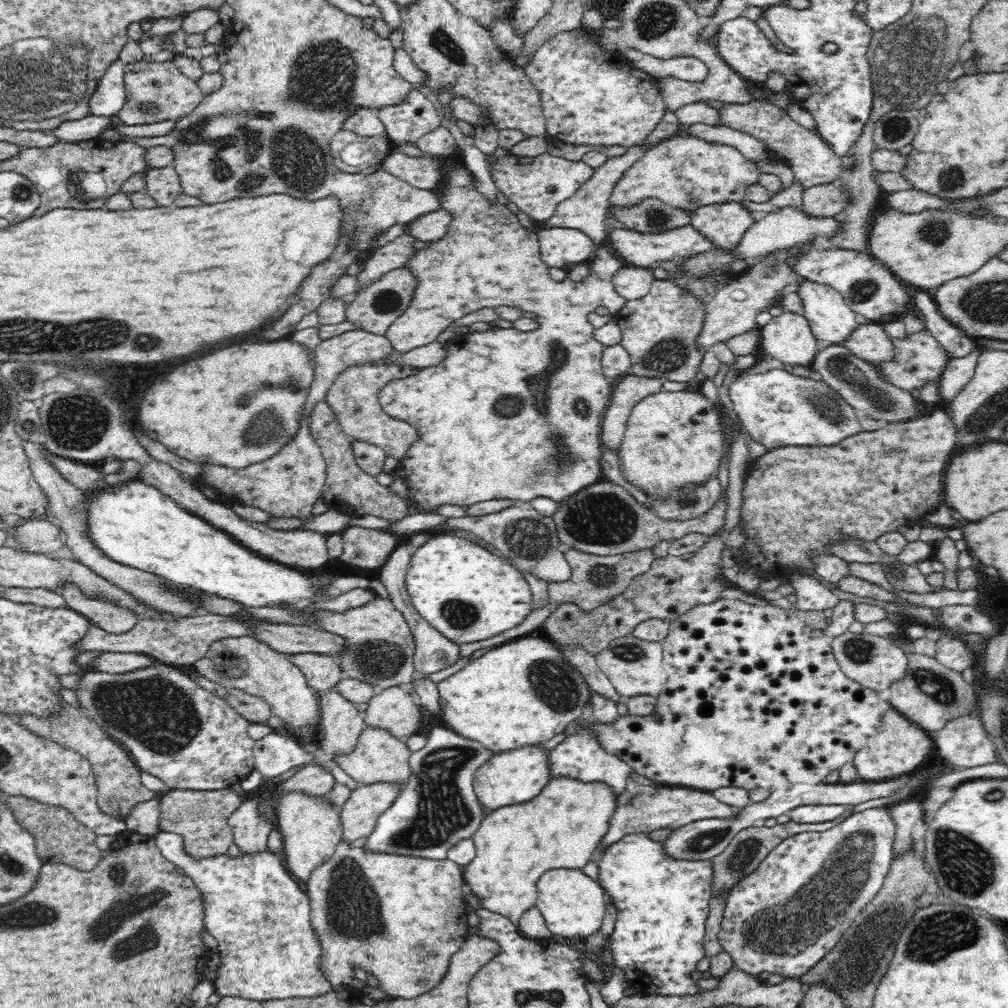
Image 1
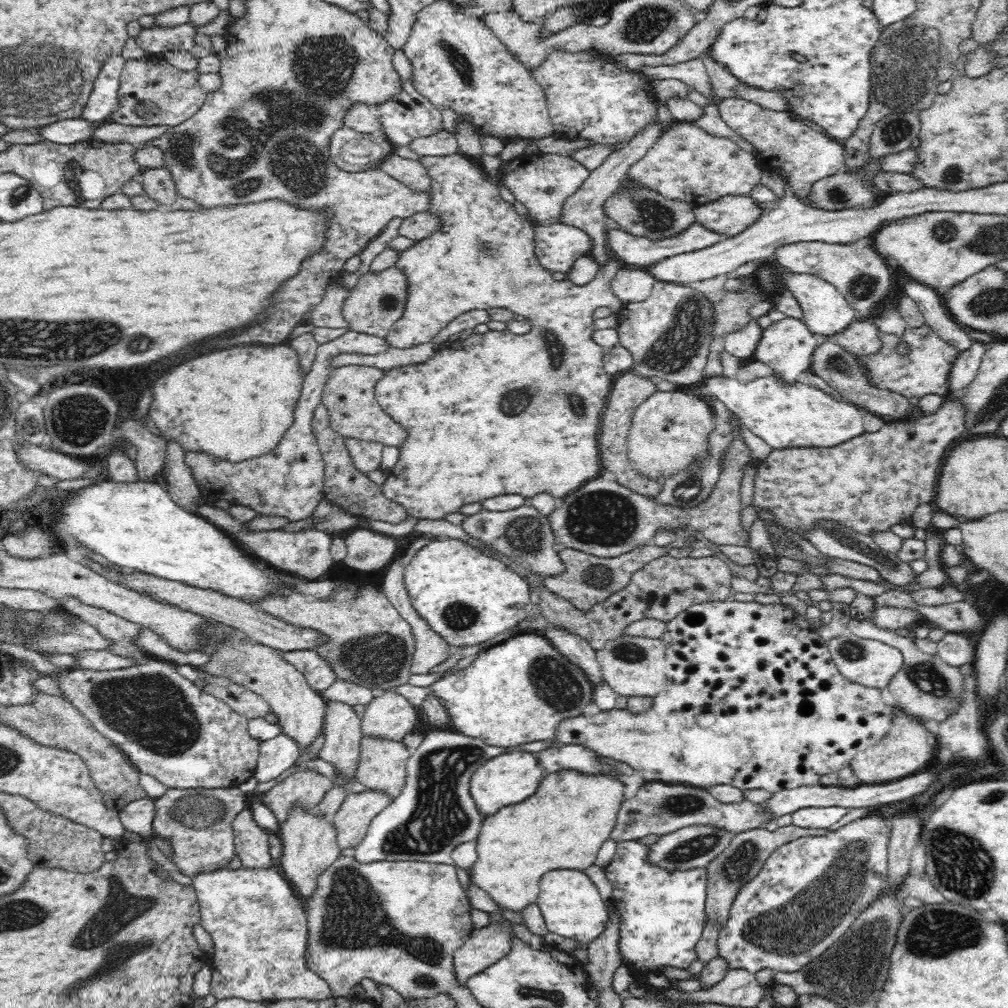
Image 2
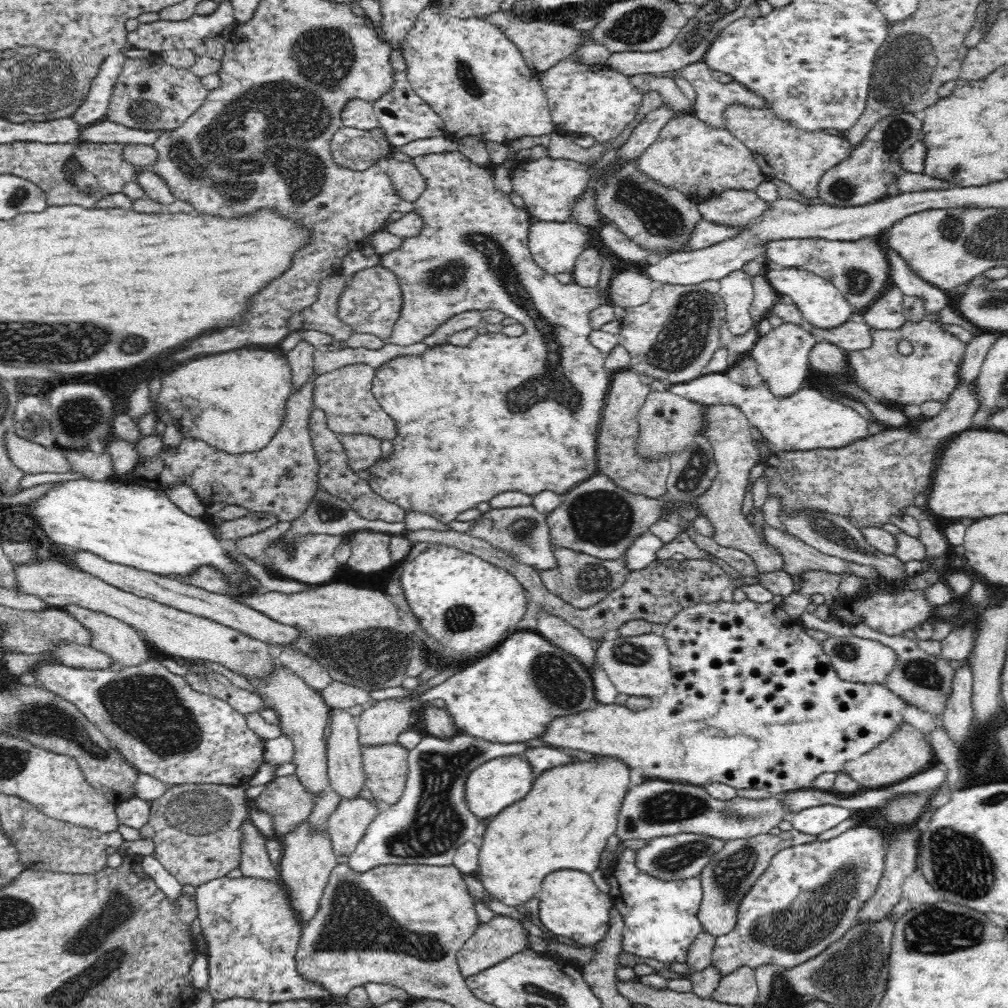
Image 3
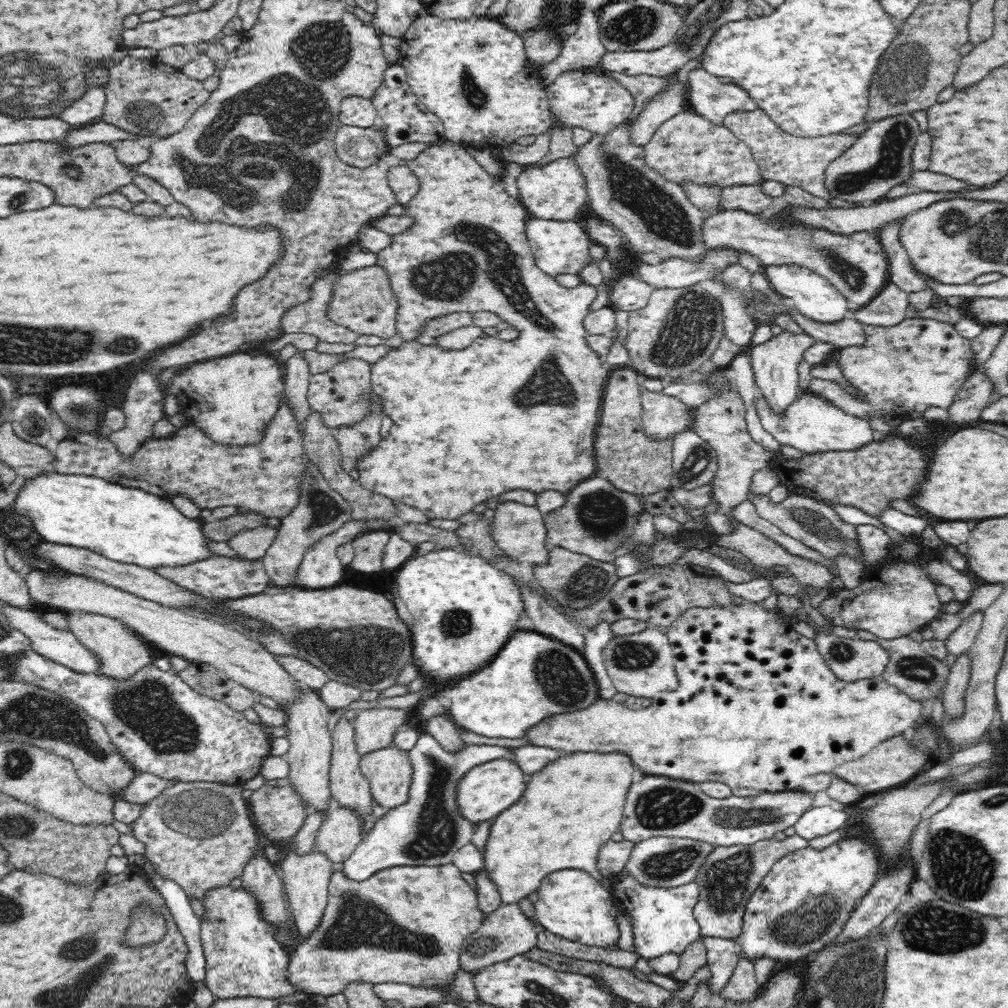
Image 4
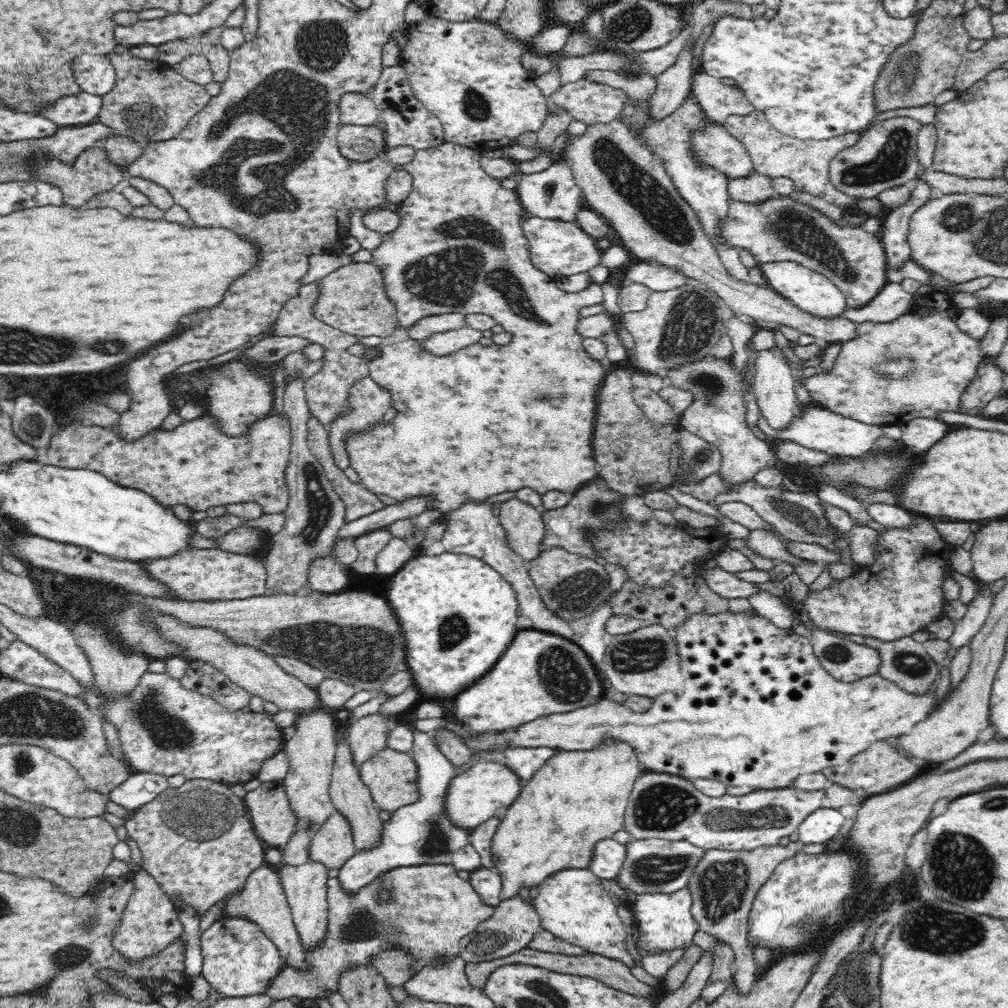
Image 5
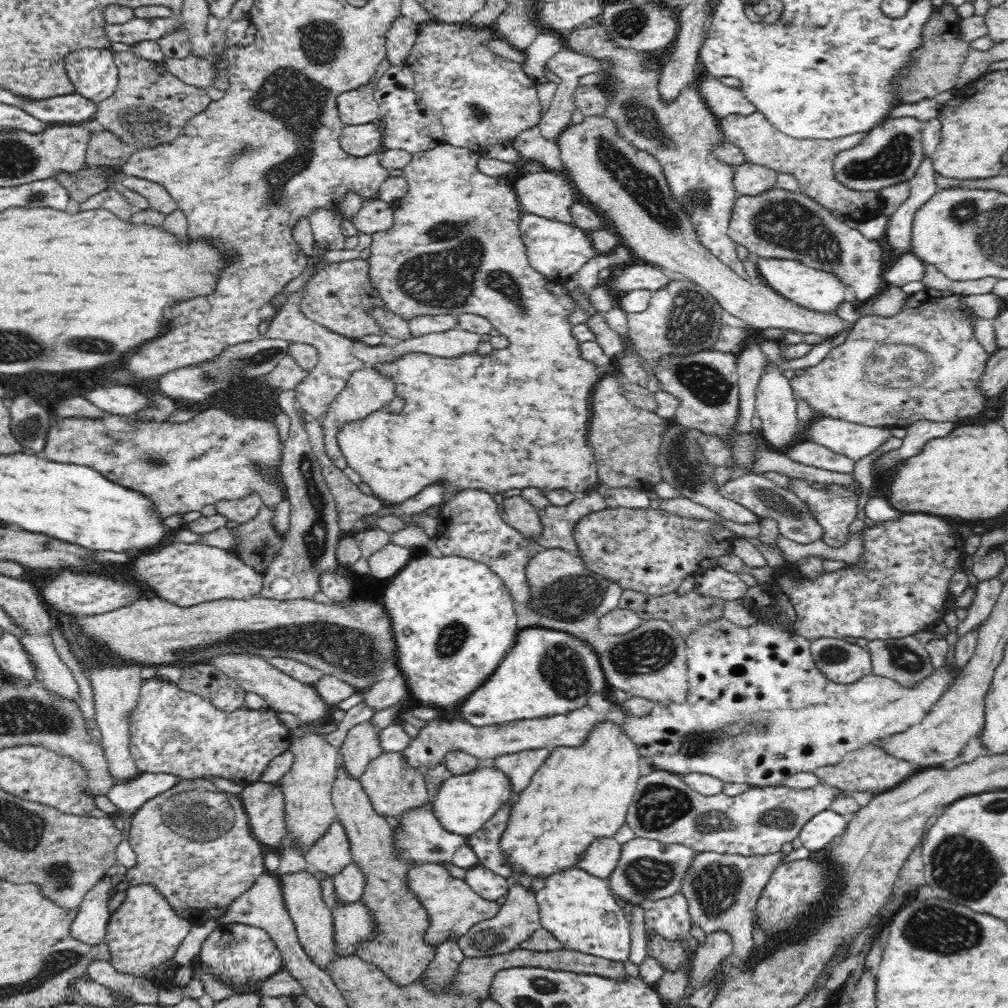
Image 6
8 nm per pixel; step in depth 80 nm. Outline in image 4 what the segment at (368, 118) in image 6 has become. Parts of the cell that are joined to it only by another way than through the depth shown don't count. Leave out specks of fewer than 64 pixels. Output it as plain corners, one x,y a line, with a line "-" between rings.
346,96
341,102
339,120
342,125
370,128
378,123
376,107
370,98

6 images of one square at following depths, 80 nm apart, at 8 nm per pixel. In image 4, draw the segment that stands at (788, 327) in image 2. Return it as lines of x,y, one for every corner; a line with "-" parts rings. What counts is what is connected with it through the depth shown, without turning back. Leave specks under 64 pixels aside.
783,331
780,335
770,339
769,342
752,348
752,352
750,352
751,365
758,395
766,399
766,403
770,405
770,409
774,411
777,418
782,418
786,414
785,410
799,397
796,366
803,361
803,353
816,342
816,339
804,332
792,334

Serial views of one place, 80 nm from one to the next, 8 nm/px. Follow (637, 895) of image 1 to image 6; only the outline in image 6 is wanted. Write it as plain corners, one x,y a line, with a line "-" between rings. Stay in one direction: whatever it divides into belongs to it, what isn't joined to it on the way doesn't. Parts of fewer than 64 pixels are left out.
678,892
656,902
646,901
642,904
645,916
646,932
655,932
666,940
691,938
690,924
693,924
687,901

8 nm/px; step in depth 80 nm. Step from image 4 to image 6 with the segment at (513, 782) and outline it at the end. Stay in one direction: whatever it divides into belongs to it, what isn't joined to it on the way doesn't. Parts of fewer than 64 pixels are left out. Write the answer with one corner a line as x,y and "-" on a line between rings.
482,768
464,776
448,776
434,794
432,813
443,830
467,839
479,832
512,796
510,780
502,772
494,768

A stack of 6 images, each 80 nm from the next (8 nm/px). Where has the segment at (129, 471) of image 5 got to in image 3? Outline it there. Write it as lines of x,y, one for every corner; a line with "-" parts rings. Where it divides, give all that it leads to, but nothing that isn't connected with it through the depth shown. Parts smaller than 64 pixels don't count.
314,376
297,392
292,393
284,408
284,419
280,429
274,432
272,440
256,452
228,454
206,444
199,438
183,436
175,447
162,446
154,456
140,456
140,461
128,476
119,476
112,464
112,455
107,452
107,445
102,452
93,452
88,448
58,447
70,463
70,472
82,476
124,484
144,485
156,491
168,490
177,484
186,484
202,499
210,509
219,506
236,505
249,512
263,512
276,516
279,521
298,518
312,496
316,494
318,478
318,461
310,441
309,419
314,408
312,388

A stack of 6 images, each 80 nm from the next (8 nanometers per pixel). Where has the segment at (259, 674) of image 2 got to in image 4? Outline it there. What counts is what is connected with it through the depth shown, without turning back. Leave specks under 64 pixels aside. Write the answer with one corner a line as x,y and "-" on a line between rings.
310,688
305,690
301,699
288,703
284,709
287,712
285,725
288,732
286,737
289,740
288,752
283,755
289,765
287,778
309,813
318,811
328,814
335,807
329,788
333,742
328,720
333,714
333,709
326,706
319,694

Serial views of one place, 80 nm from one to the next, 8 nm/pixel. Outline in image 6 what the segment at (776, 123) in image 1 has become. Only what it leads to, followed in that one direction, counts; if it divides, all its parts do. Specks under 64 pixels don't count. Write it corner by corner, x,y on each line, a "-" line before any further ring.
758,111
748,116
725,116
720,120
719,126
726,140
736,145
744,153
746,160
773,168
778,173
793,174
797,178
799,191
811,196
832,212
844,216
850,223
870,220
882,213
883,198
879,190
852,190
836,180
833,165
835,156
860,144
866,133
856,133
832,140
794,138
780,132

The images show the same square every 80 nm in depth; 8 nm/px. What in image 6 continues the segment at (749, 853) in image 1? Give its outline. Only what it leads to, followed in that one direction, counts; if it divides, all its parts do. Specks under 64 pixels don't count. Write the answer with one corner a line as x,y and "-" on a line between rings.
782,851
766,856
721,855
713,852
696,852
694,860
690,862
690,866
686,874
684,874
678,892
682,893
687,901
693,924
697,924
705,933
725,930
734,943
732,958
739,963
746,964
748,960
752,960
752,956
756,952
752,930
752,911
757,907
757,901
760,899
765,884
769,881
771,874
784,856
785,854

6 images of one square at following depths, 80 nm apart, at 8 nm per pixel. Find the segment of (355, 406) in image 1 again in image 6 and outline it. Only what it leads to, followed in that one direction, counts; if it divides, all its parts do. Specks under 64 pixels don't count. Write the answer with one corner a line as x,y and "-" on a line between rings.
298,291
288,298
286,306
277,312
274,319
270,320
268,329
262,338
285,340
290,344
302,343
316,348
318,352
317,365
304,376
304,380
300,384
296,384
294,392
298,405
307,413
307,416
311,419
321,420
328,410
330,402
346,386
351,374
365,364
353,356
351,350
353,339
332,332
301,314
299,304
302,296
303,292

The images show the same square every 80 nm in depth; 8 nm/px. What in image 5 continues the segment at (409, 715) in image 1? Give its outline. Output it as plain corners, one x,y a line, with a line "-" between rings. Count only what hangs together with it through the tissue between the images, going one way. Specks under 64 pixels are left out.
375,713
364,716
349,726
346,744
352,751
353,762
357,768
386,748
386,736
393,725
395,725
394,716
382,717
379,713

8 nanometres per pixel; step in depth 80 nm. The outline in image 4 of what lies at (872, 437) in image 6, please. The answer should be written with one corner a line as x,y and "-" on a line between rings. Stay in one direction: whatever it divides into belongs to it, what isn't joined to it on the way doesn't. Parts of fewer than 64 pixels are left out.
810,392
800,394
785,410
786,414
782,418
777,418
761,395
756,398
755,407
762,427
772,434
774,439
781,445
793,446
810,455
828,451
855,451
872,442
874,430
867,420
849,416
832,403

